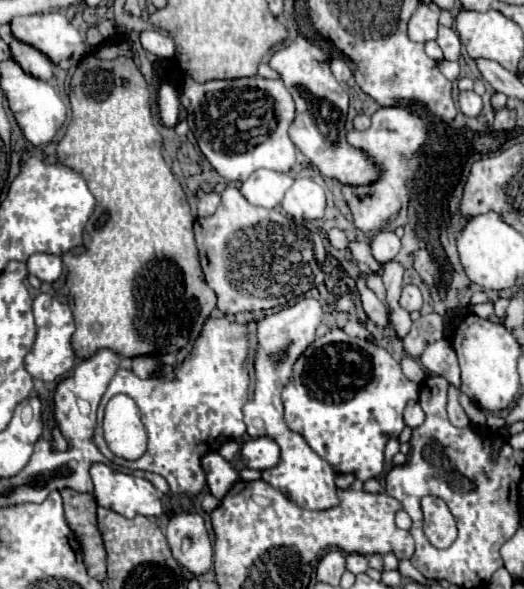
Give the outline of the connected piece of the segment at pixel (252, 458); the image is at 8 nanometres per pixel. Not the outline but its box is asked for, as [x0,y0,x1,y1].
[241,436,279,470]

